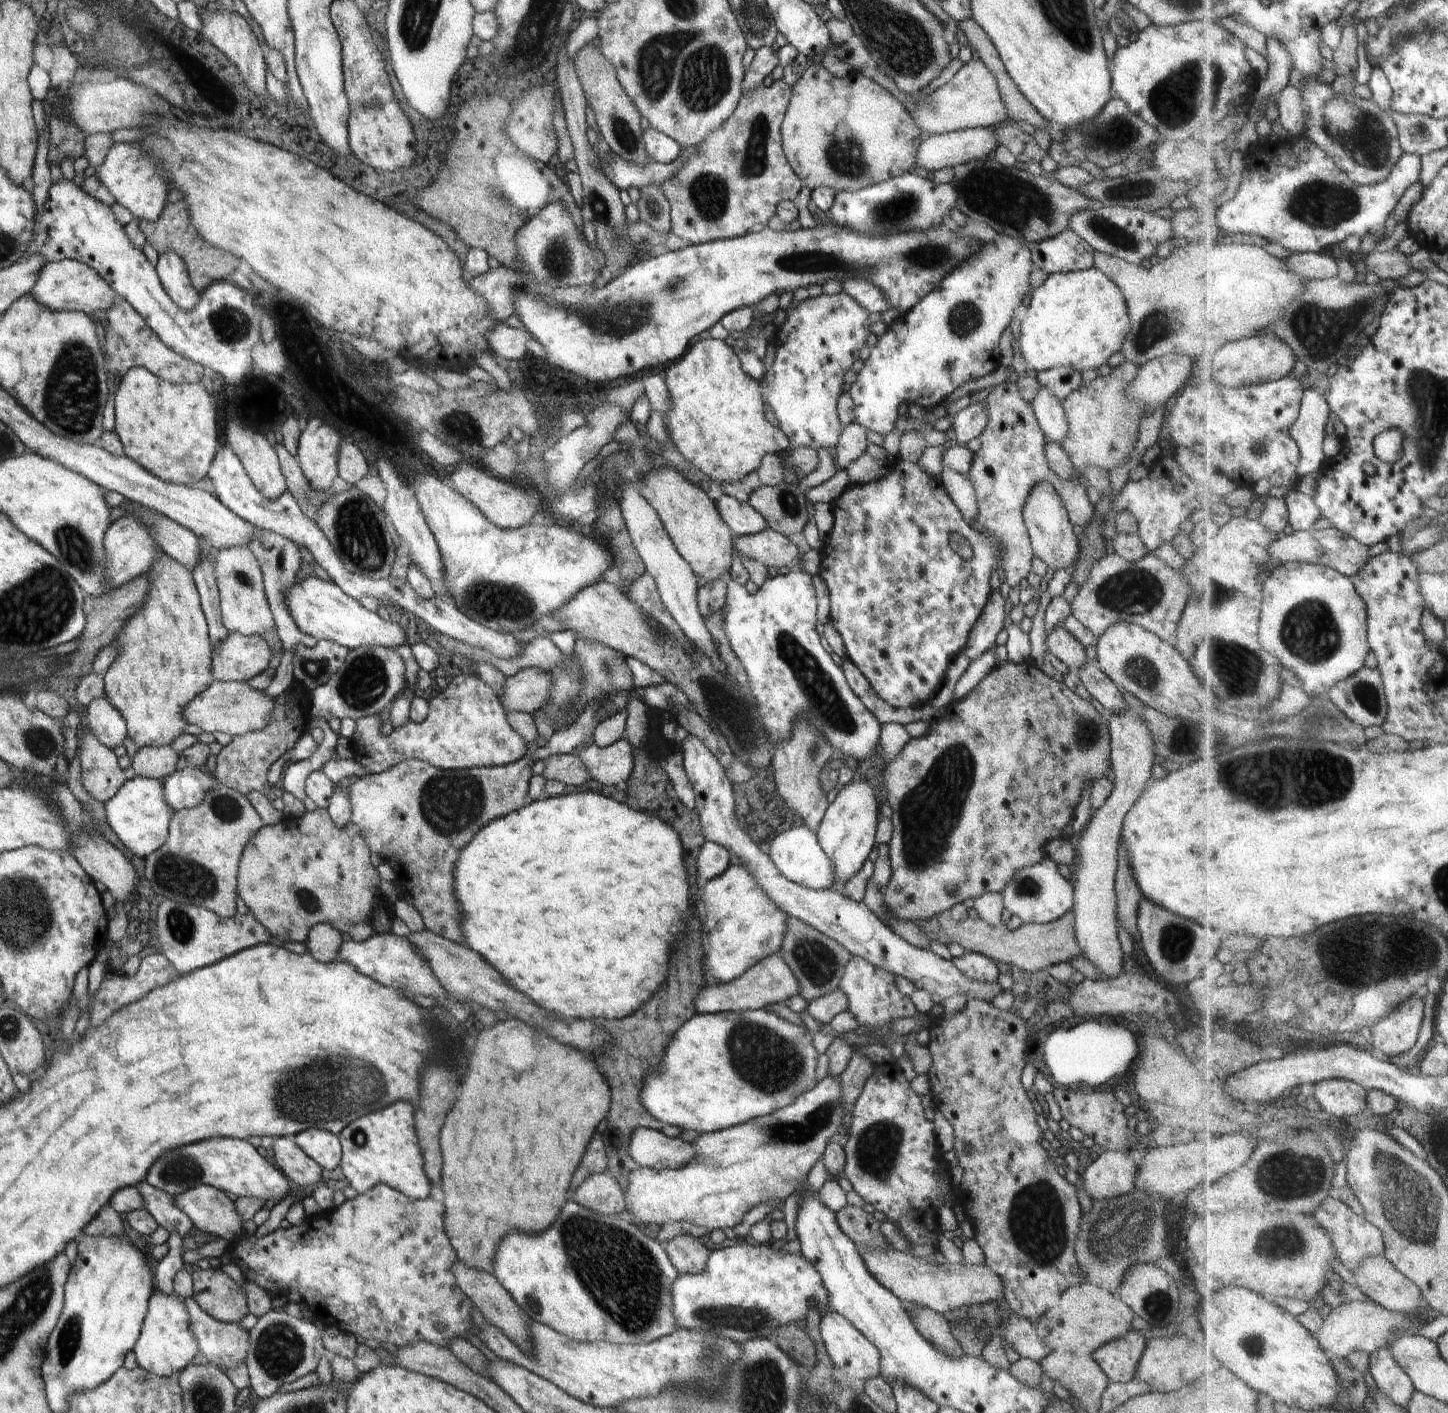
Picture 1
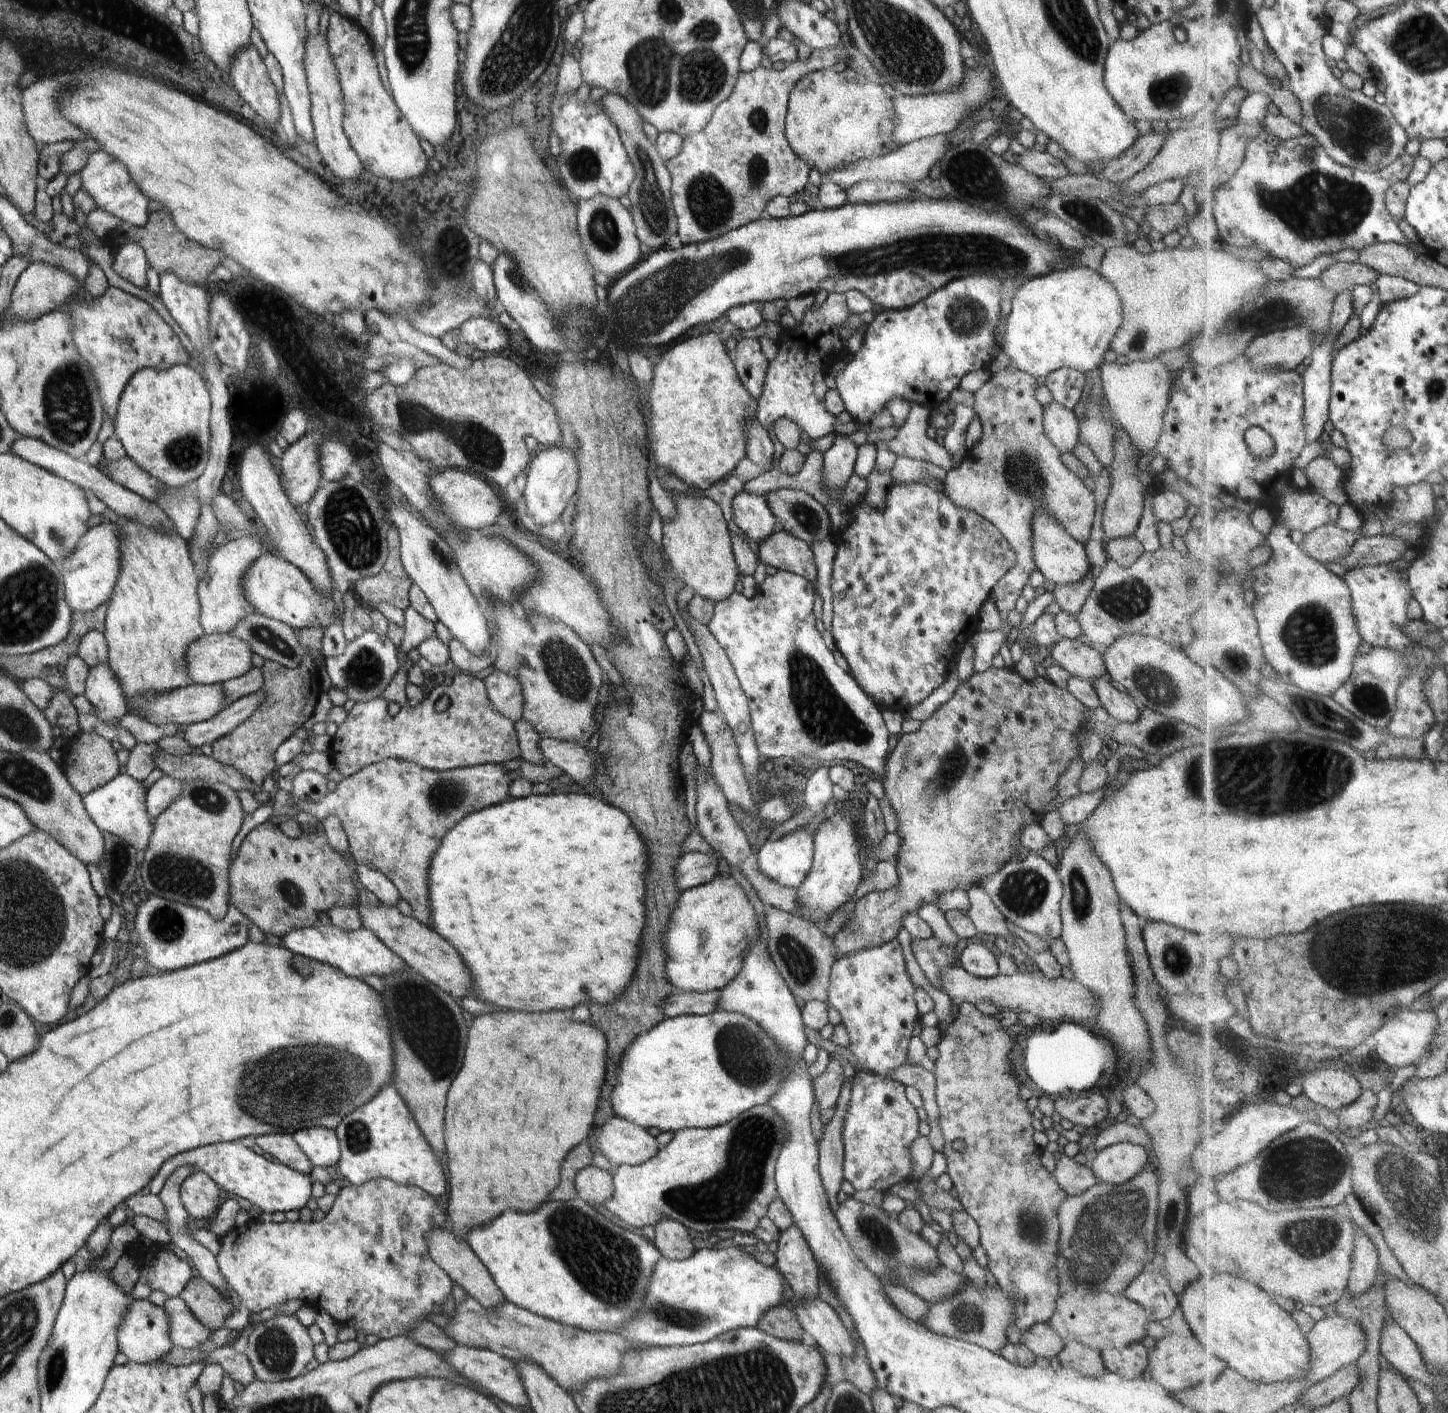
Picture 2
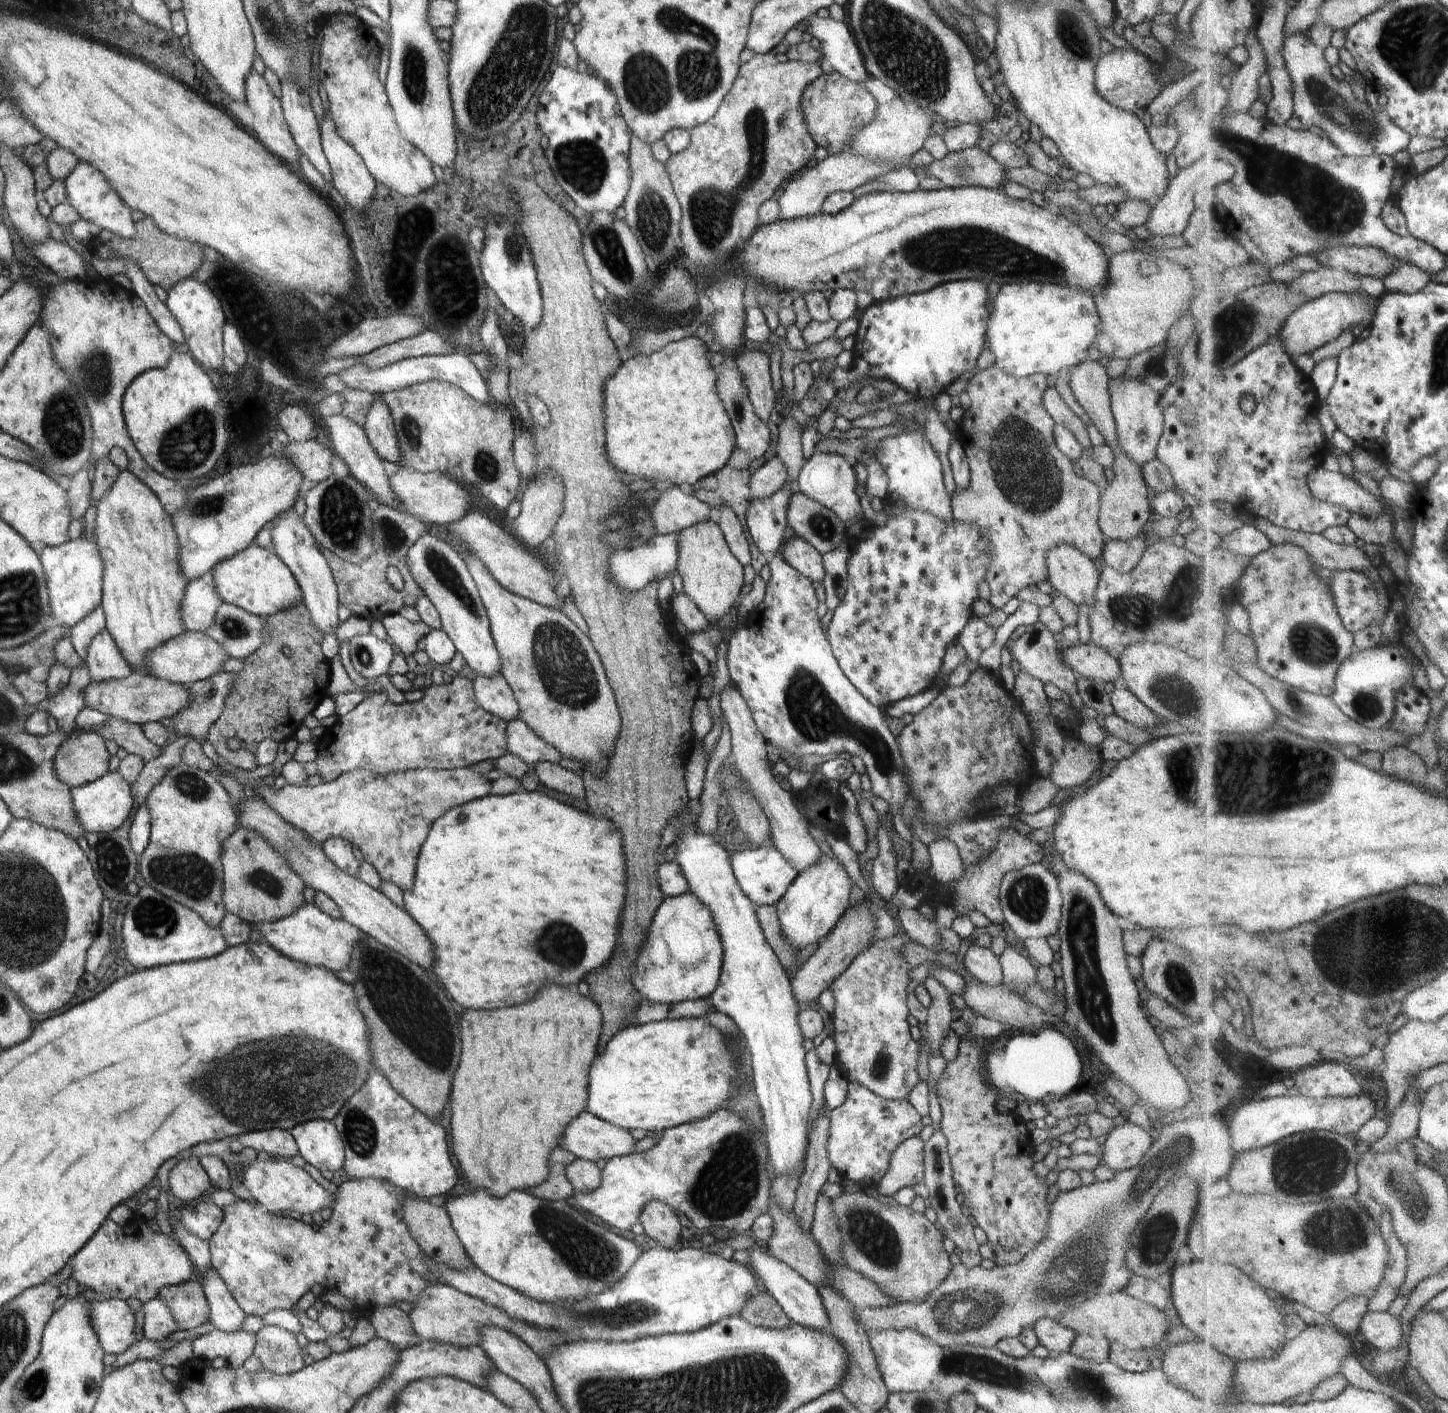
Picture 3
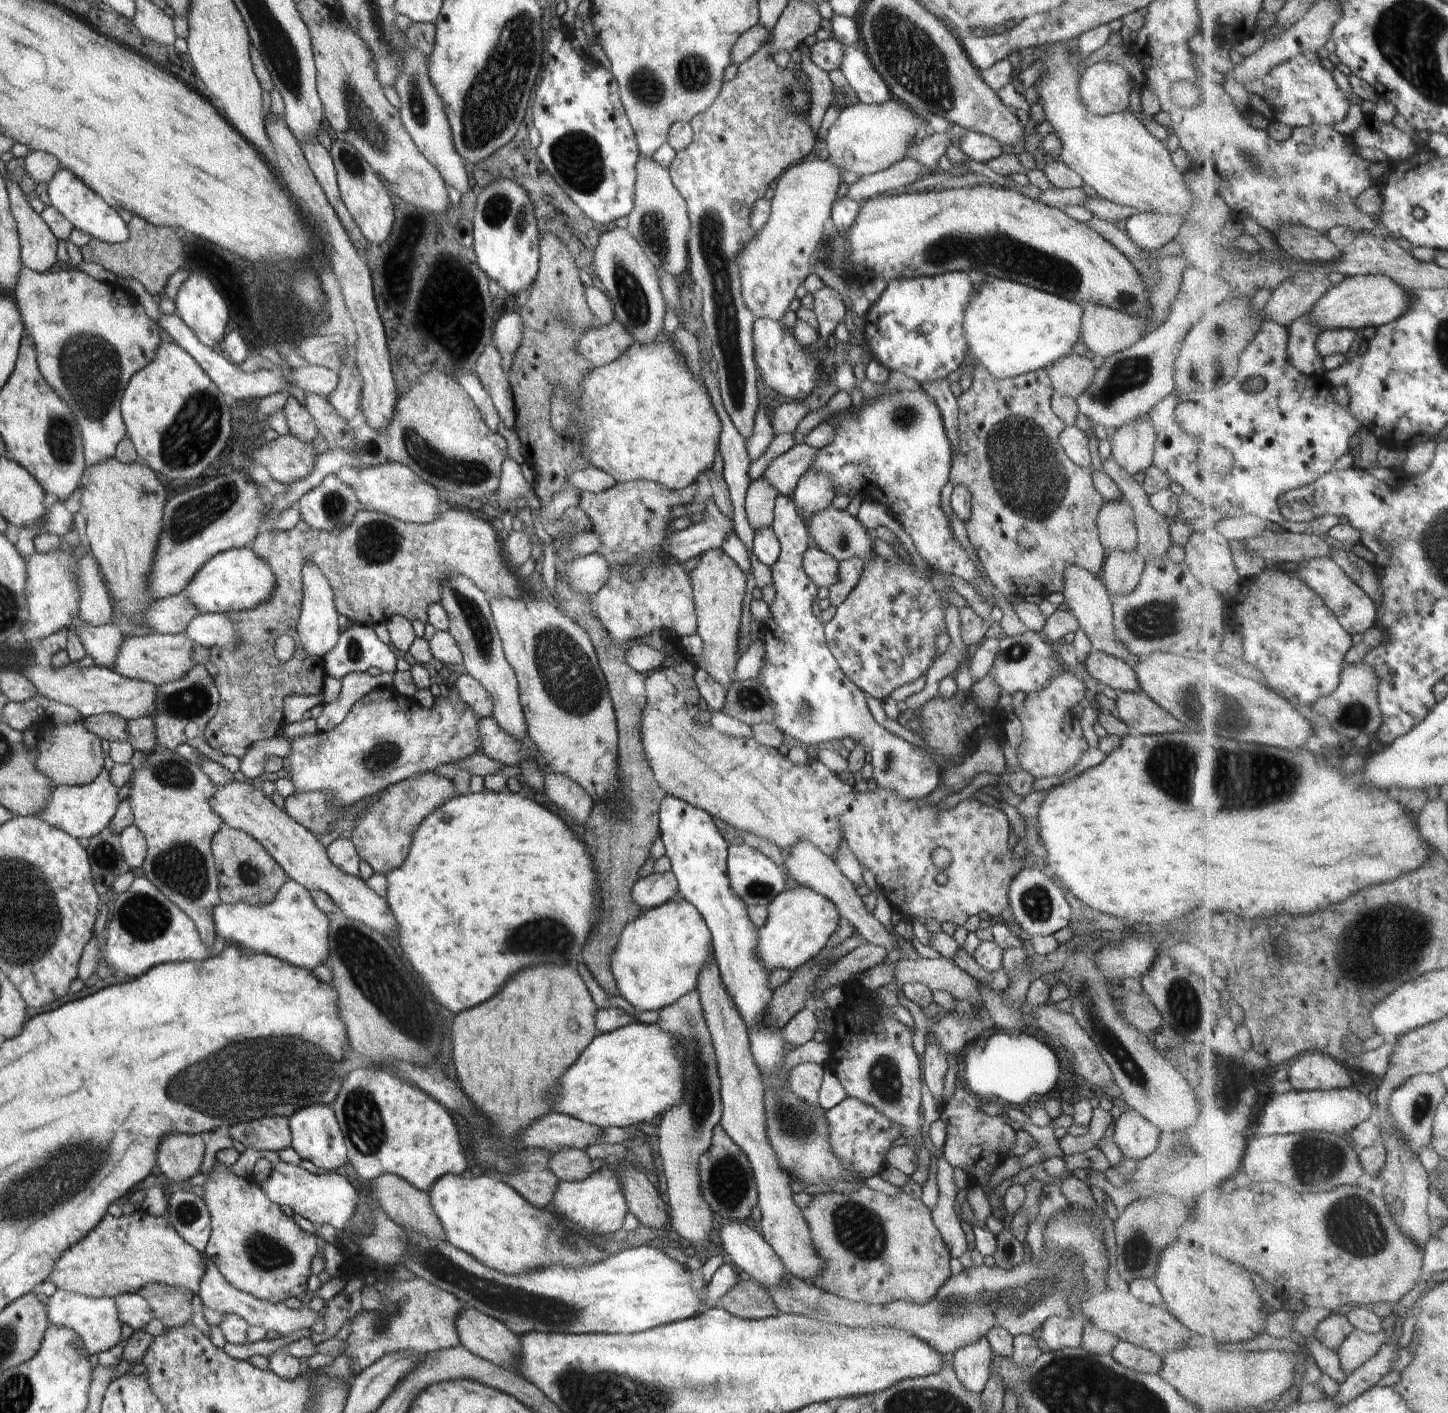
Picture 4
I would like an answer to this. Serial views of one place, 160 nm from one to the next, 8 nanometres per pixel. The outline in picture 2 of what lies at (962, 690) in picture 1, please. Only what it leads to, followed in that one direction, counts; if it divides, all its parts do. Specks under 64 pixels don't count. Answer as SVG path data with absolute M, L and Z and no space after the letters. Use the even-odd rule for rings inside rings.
M1003 628L995 631L978 630L972 636L972 644L975 652L973 660L973 672L983 673L992 667L992 658L1000 652L1000 646L1004 642Z

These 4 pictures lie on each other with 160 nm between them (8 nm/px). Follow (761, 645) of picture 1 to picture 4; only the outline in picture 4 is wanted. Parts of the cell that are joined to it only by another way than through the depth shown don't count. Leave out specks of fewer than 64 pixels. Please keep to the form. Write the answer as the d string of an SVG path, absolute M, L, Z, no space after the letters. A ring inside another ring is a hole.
M779 494L776 497L773 513L774 518L771 527L779 540L781 551L776 562L770 567L776 594L772 604L769 605L772 616L767 622L760 622L759 624L765 655L763 656L763 665L760 667L760 672L754 678L760 686L763 686L769 692L771 705L773 706L772 724L781 733L794 738L806 750L814 751L818 749L822 742L852 738L854 742L864 746L867 761L873 766L873 778L876 780L878 787L893 792L903 801L926 797L941 782L941 769L916 745L890 733L872 718L864 693L839 667L838 661L828 648L823 621L817 618L812 611L814 600L817 598L818 587L803 569L802 559L804 553L810 547L806 522L797 513L796 507L788 495Z

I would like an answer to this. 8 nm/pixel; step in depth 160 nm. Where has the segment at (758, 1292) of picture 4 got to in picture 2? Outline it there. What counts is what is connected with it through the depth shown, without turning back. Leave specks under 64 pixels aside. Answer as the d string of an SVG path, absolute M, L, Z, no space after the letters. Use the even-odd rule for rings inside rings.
M785 1305L771 1308L758 1322L758 1329L770 1336L800 1343L805 1340L806 1332L799 1325L795 1312Z

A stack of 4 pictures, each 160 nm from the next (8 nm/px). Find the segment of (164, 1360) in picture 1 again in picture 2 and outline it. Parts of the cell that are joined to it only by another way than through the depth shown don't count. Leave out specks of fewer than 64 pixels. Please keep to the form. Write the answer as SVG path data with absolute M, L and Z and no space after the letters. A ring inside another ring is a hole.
M148 1299L134 1300L128 1307L124 1320L119 1323L117 1345L119 1352L129 1361L141 1365L162 1361L175 1347L169 1335L169 1316L165 1313L164 1307L155 1305Z

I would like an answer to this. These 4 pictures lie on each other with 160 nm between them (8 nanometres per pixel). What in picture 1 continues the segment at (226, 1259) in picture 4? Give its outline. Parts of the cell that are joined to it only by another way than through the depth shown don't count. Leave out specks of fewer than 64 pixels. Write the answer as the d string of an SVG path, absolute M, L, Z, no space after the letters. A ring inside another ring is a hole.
M378 1183L370 1190L359 1194L355 1199L348 1199L334 1210L321 1215L320 1217L308 1220L307 1218L299 1226L291 1226L289 1229L278 1228L263 1238L242 1235L238 1241L232 1242L228 1254L232 1262L240 1267L248 1282L261 1286L271 1296L288 1296L288 1292L298 1292L302 1295L309 1310L316 1317L322 1318L327 1324L334 1324L340 1327L346 1334L362 1336L364 1339L374 1338L381 1342L390 1342L398 1347L416 1344L420 1341L428 1341L436 1346L447 1348L452 1339L466 1336L472 1328L472 1305L473 1302L467 1294L456 1284L453 1267L457 1263L457 1253L452 1248L445 1230L443 1229L445 1206L441 1197L429 1196L425 1199L414 1200L405 1194L390 1188L388 1185Z

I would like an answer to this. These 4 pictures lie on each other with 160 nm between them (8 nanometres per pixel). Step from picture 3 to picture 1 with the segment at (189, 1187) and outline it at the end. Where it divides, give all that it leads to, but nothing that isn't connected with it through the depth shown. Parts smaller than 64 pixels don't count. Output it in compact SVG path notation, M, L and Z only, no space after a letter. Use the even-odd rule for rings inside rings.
M200 1185L182 1194L176 1195L176 1206L190 1217L193 1226L208 1235L215 1235L229 1242L238 1241L244 1235L242 1230L243 1218L238 1214L236 1205L220 1189L210 1185Z

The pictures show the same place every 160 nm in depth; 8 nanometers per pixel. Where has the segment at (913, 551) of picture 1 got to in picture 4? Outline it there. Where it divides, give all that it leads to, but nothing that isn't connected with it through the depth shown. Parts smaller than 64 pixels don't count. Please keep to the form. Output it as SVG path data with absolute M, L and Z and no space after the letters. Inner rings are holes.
M880 556L872 557L868 559L862 567L858 582L854 587L854 590L846 597L846 600L840 606L837 606L836 614L829 622L823 622L826 642L830 652L834 655L834 658L838 661L839 667L844 671L844 674L854 683L862 692L870 694L872 698L880 700L886 704L890 694L904 686L904 684L910 684L914 680L918 680L920 676L924 676L928 669L931 668L932 663L938 656L938 651L936 650L936 638L938 634L942 632L947 632L946 629L946 618L944 617L944 605L948 602L948 594L950 591L954 590L948 579L946 579L944 572L932 569L929 566L928 572L920 572L918 568L914 567L913 564L906 564L902 559L899 562L890 562L887 559L883 559Z

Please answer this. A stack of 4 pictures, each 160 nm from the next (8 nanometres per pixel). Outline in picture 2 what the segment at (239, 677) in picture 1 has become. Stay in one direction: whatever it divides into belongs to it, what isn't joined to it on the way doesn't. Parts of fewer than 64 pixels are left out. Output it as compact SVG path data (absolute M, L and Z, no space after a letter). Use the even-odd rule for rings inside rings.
M232 633L205 635L188 647L187 671L196 685L222 684L245 675L252 667L251 646Z

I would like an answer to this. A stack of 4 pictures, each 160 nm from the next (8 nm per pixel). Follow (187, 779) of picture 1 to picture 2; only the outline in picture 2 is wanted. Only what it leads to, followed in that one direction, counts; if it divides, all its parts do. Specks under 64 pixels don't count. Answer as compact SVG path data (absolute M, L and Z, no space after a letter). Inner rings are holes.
M165 775L156 781L148 790L145 807L150 815L151 821L163 813L182 794L183 782Z

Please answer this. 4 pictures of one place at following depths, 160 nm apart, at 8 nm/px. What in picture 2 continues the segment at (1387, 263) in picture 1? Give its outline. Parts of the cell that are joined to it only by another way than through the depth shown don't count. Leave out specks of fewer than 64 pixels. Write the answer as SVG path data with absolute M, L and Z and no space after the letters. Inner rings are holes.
M1337 261L1320 274L1323 283L1330 290L1336 291L1337 294L1356 288L1358 284L1378 283L1381 276L1380 271L1364 264L1362 261L1356 261L1355 263Z

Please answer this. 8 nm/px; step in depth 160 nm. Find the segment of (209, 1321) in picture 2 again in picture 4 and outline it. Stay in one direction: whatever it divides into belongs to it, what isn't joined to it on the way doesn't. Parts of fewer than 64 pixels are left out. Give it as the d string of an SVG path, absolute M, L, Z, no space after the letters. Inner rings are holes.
M152 1283L144 1285L143 1288L139 1290L138 1294L149 1302L153 1310L154 1318L160 1320L166 1327L175 1329L176 1327L183 1327L184 1325L192 1323L191 1300L195 1296L192 1291L182 1287Z

